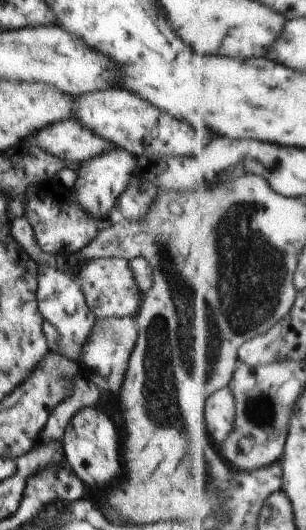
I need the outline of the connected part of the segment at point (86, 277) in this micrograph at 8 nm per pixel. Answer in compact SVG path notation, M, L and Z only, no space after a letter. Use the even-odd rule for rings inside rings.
M92 258L90 261L84 260L77 265L77 273L72 273L72 276L77 276L82 282L81 291L83 292L88 308L93 312L96 319L102 320L105 318L133 318L137 315L141 305L142 293L137 289L135 280L129 267L129 261L123 258Z

